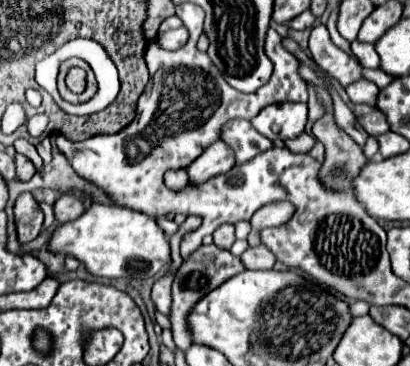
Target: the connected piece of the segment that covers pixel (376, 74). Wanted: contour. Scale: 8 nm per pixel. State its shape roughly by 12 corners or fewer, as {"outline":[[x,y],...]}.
{"outline":[[326,25],[312,29],[314,61],[342,87],[366,78],[382,89],[394,79],[362,69],[332,43]]}

